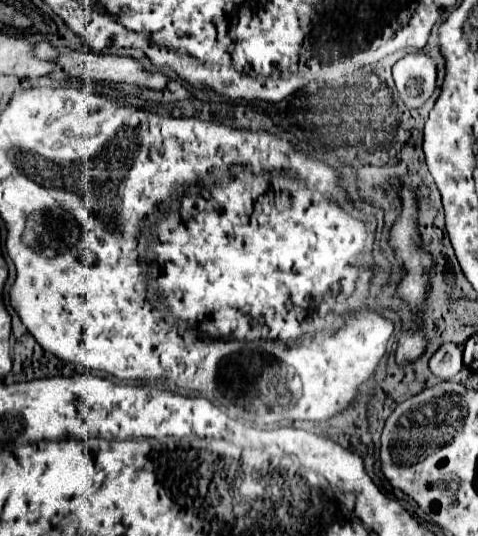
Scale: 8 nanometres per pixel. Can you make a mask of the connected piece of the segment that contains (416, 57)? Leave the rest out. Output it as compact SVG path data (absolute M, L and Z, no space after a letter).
M411 51L393 65L399 97L409 109L419 109L437 89L437 61L421 51Z

